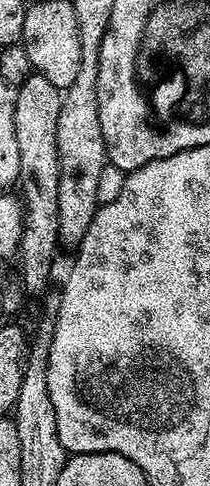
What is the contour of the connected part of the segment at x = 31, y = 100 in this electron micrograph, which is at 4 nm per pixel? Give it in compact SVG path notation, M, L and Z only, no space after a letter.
M31 73L23 85L17 86L16 95L16 143L20 146L20 200L24 206L22 238L19 239L16 262L22 268L20 284L27 294L38 293L46 285L50 272L54 269L54 252L60 246L57 233L57 215L59 214L60 159L57 157L56 127L59 118L62 93L44 75Z

